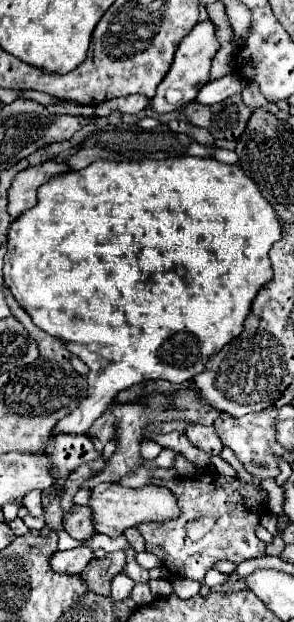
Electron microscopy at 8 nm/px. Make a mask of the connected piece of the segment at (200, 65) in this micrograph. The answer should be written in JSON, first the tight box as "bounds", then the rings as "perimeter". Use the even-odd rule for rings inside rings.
{"bounds":[150,21,220,113],"perimeter":[[[200,21],[200,23],[192,29],[192,33],[186,35],[186,37],[180,41],[170,71],[166,73],[166,77],[164,77],[162,83],[158,85],[156,95],[150,99],[150,109],[152,109],[154,113],[172,113],[172,111],[184,107],[186,103],[194,101],[196,95],[198,95],[198,91],[208,83],[210,63],[212,63],[212,57],[214,57],[214,53],[218,51],[218,47],[220,47],[220,43],[218,43],[218,39],[216,39],[216,35],[214,35],[214,25],[212,25],[212,21]],[[168,89],[178,89],[178,91],[182,91],[182,101],[174,103],[174,105],[168,103],[168,101],[166,101]]]}

